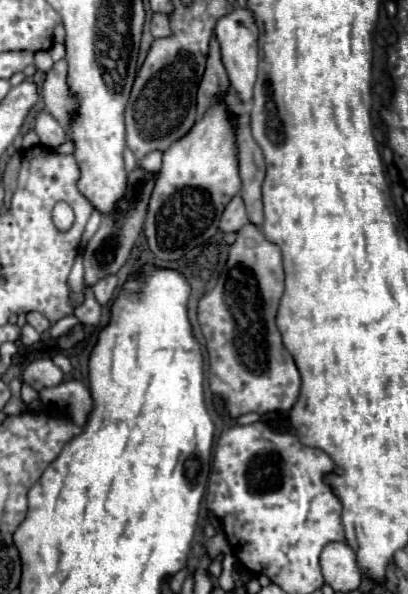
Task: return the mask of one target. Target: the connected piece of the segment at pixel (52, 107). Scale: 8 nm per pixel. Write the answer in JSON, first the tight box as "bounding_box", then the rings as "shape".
{"bounding_box":[43,60,77,126],"shape":[[[59,60],[53,64],[53,68],[47,72],[43,88],[43,102],[45,110],[59,120],[59,124],[69,126],[71,114],[77,110],[77,100],[71,96],[67,86],[67,60]]]}

